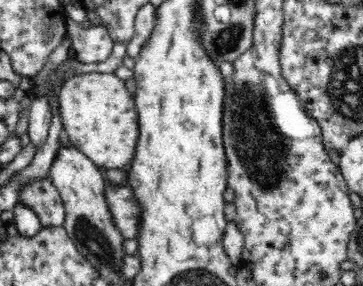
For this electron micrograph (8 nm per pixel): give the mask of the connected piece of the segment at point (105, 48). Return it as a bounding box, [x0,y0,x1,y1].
[66,16,114,63]

